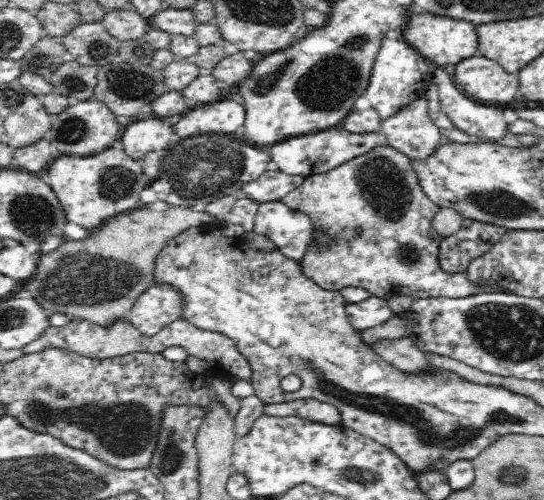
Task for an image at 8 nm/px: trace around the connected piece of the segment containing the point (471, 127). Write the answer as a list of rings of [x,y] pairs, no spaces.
[[[433,68],[432,82],[438,87],[442,112],[455,124],[456,129],[492,143],[508,133],[502,106],[476,104],[476,101],[458,88],[444,68]]]

